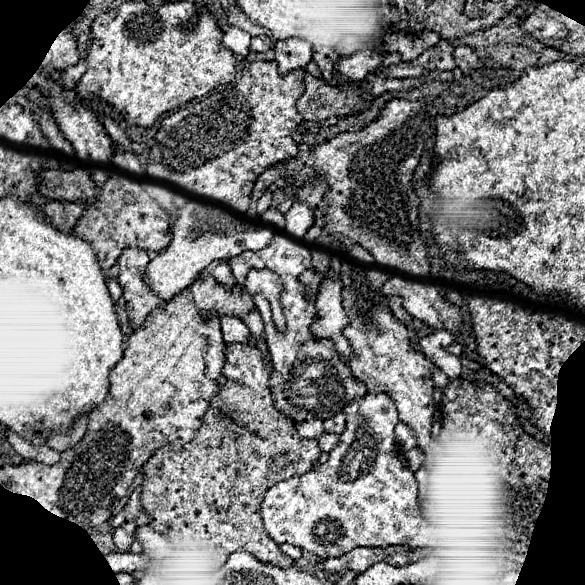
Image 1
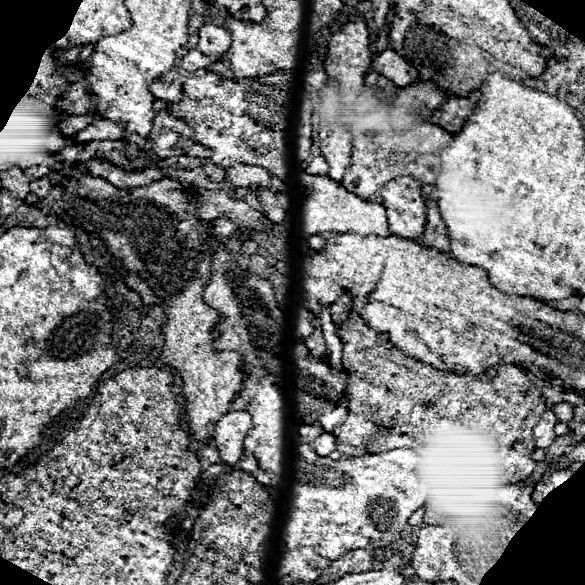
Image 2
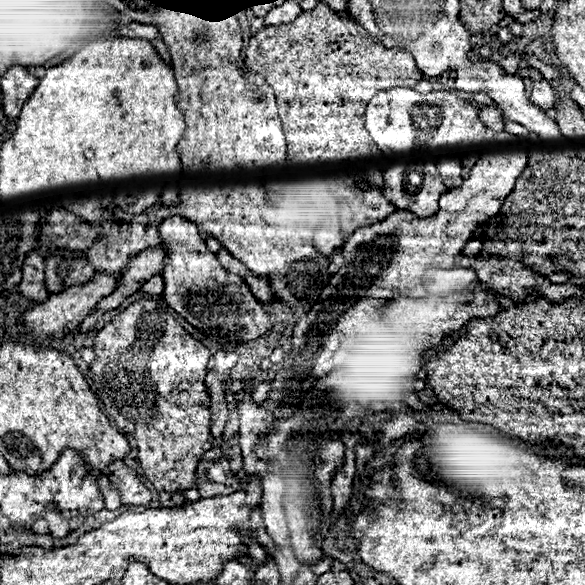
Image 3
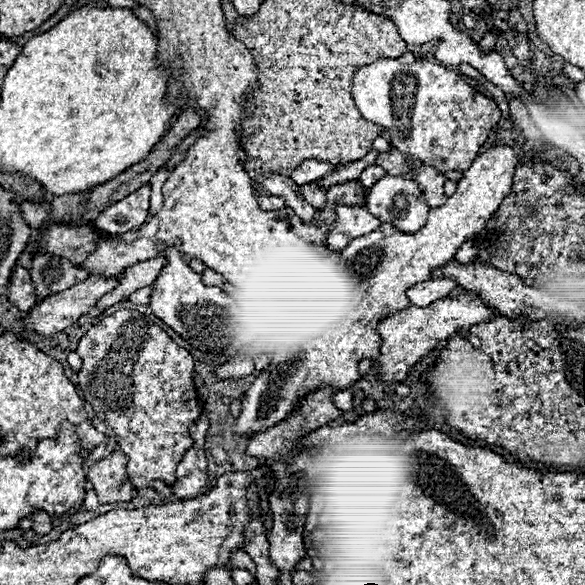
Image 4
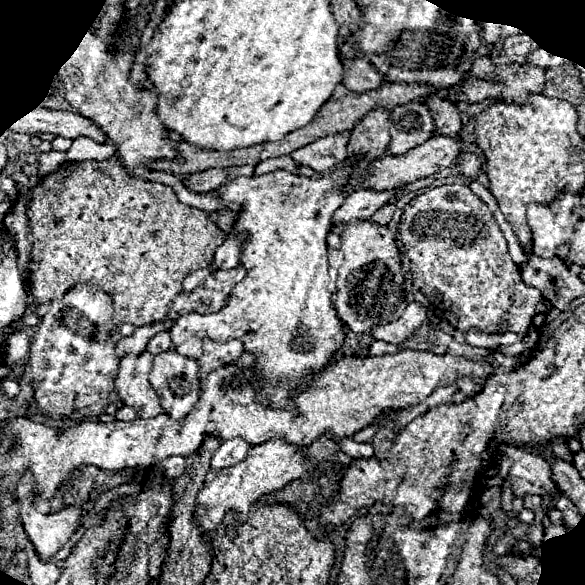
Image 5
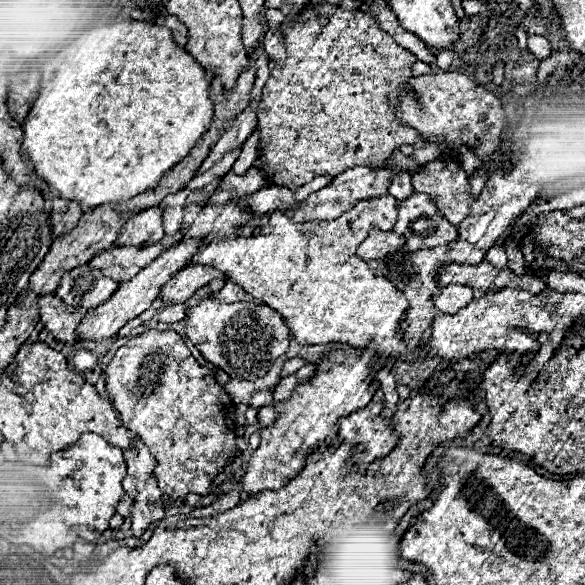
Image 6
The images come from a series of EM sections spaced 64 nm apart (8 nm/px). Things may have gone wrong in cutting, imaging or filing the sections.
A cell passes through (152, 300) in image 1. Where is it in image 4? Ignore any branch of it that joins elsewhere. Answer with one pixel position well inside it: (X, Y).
(117, 219)

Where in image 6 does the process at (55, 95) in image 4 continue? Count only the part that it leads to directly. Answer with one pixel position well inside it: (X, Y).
(121, 105)

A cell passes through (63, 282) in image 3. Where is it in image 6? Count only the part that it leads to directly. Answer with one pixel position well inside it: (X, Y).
(81, 288)

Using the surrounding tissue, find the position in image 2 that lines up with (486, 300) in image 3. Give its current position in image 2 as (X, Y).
(196, 459)

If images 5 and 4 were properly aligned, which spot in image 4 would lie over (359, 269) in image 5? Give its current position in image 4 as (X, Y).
(205, 305)

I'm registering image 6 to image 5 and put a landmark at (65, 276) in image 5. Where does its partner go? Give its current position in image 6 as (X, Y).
(384, 68)

